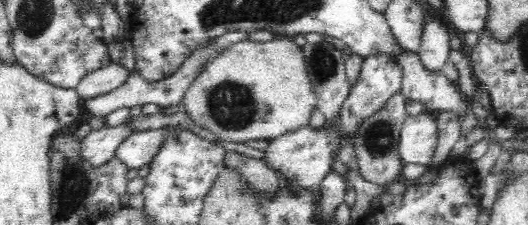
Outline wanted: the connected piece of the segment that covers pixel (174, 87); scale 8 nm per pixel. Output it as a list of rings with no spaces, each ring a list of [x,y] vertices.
[[[236,31],[221,34],[215,39],[215,43],[211,43],[211,45],[207,45],[207,47],[202,47],[201,49],[197,49],[195,52],[191,53],[190,57],[180,65],[180,68],[177,69],[177,71],[175,71],[171,77],[167,77],[167,79],[162,79],[161,81],[145,81],[136,73],[130,72],[129,77],[127,77],[125,83],[123,83],[121,87],[115,89],[115,91],[110,91],[109,93],[98,95],[93,99],[87,99],[84,104],[85,109],[89,115],[91,115],[91,117],[99,115],[105,117],[121,107],[141,107],[146,103],[154,103],[155,105],[159,105],[161,108],[169,107],[171,105],[181,105],[187,86],[191,83],[191,81],[193,81],[193,78],[196,76],[200,66],[203,63],[207,63],[207,58],[213,57],[213,55],[219,53],[219,50],[225,49],[225,47],[228,47],[229,45],[240,43],[243,41],[243,39],[249,39],[248,32]]]

